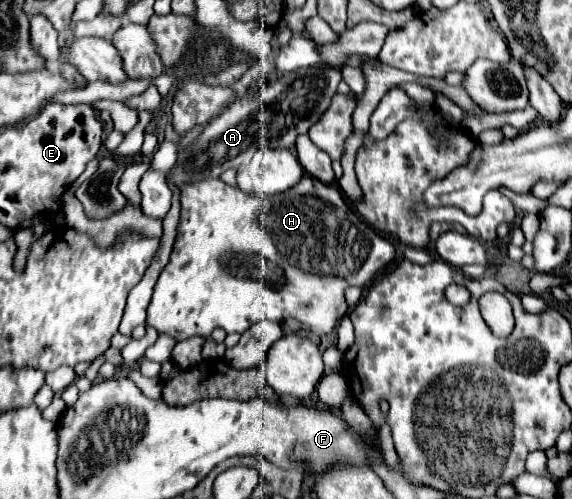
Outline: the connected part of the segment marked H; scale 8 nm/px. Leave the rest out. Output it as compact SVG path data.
M305 174L301 178L299 184L295 184L293 188L289 188L289 192L281 192L277 196L261 196L261 192L253 192L247 194L243 190L239 190L239 186L229 186L225 184L221 178L213 178L213 180L199 180L193 184L183 184L181 186L181 220L179 220L179 236L175 240L173 252L171 252L171 260L169 264L163 268L155 288L153 288L153 298L151 304L147 308L147 326L155 328L157 332L169 334L175 340L185 340L189 336L209 336L215 328L223 328L225 332L245 332L251 324L267 318L273 322L283 322L287 318L297 318L299 322L303 322L313 334L317 336L325 336L331 334L333 328L337 326L337 322L347 314L347 302L343 296L343 290L347 286L369 286L375 278L375 274L385 268L395 256L395 246L383 238L381 234L377 234L345 200L343 192L339 188L335 188L333 184L323 184L319 180L315 180L313 176Z

